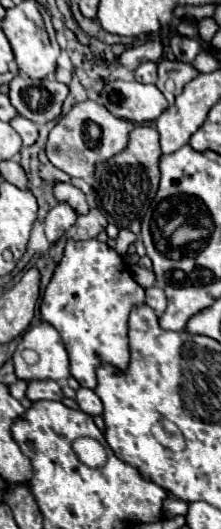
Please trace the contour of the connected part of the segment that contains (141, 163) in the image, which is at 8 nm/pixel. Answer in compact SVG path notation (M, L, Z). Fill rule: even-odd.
M136 125L128 135L128 145L122 153L112 159L100 163L94 173L94 191L96 191L96 207L108 219L108 223L118 229L128 229L132 233L140 233L142 217L146 215L156 191L158 191L158 131L148 125Z

